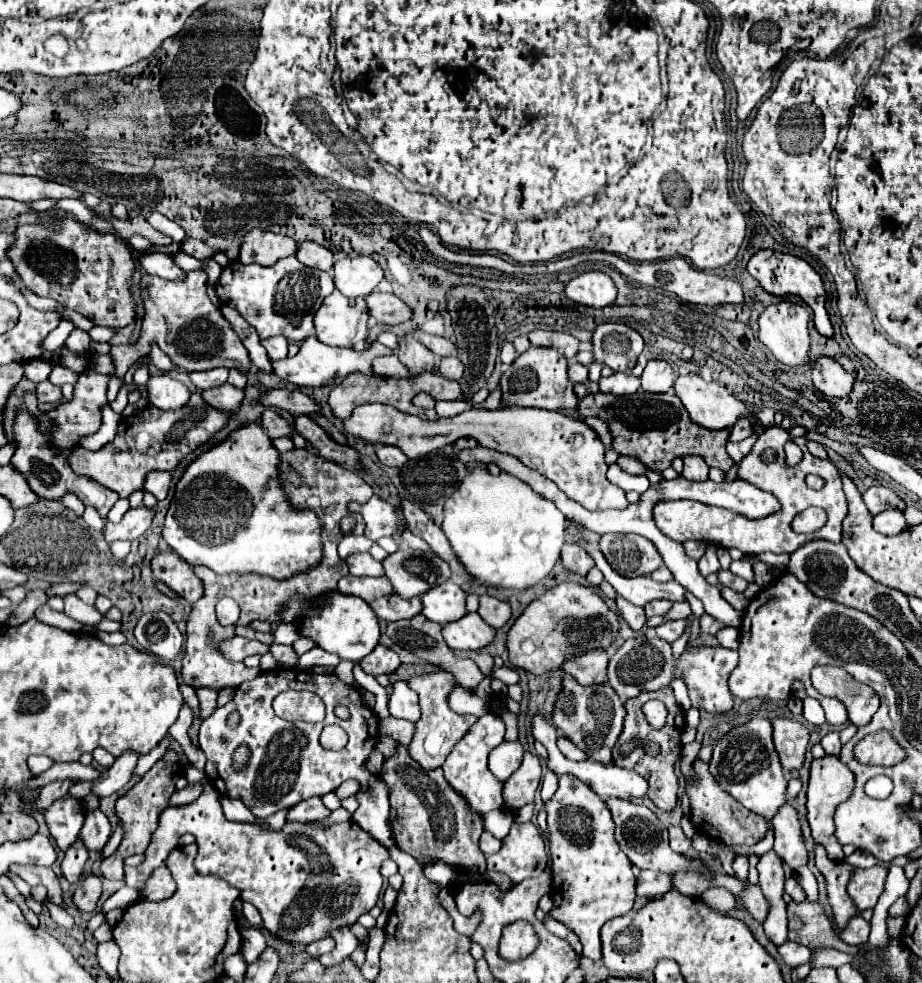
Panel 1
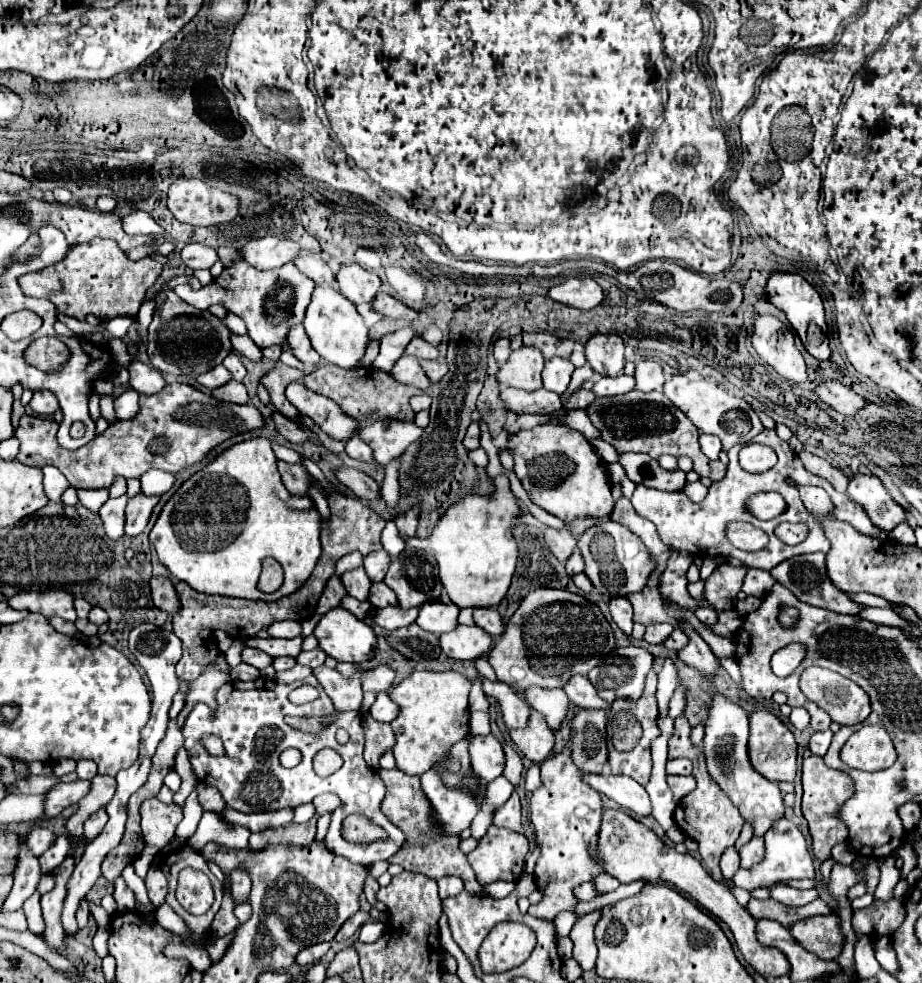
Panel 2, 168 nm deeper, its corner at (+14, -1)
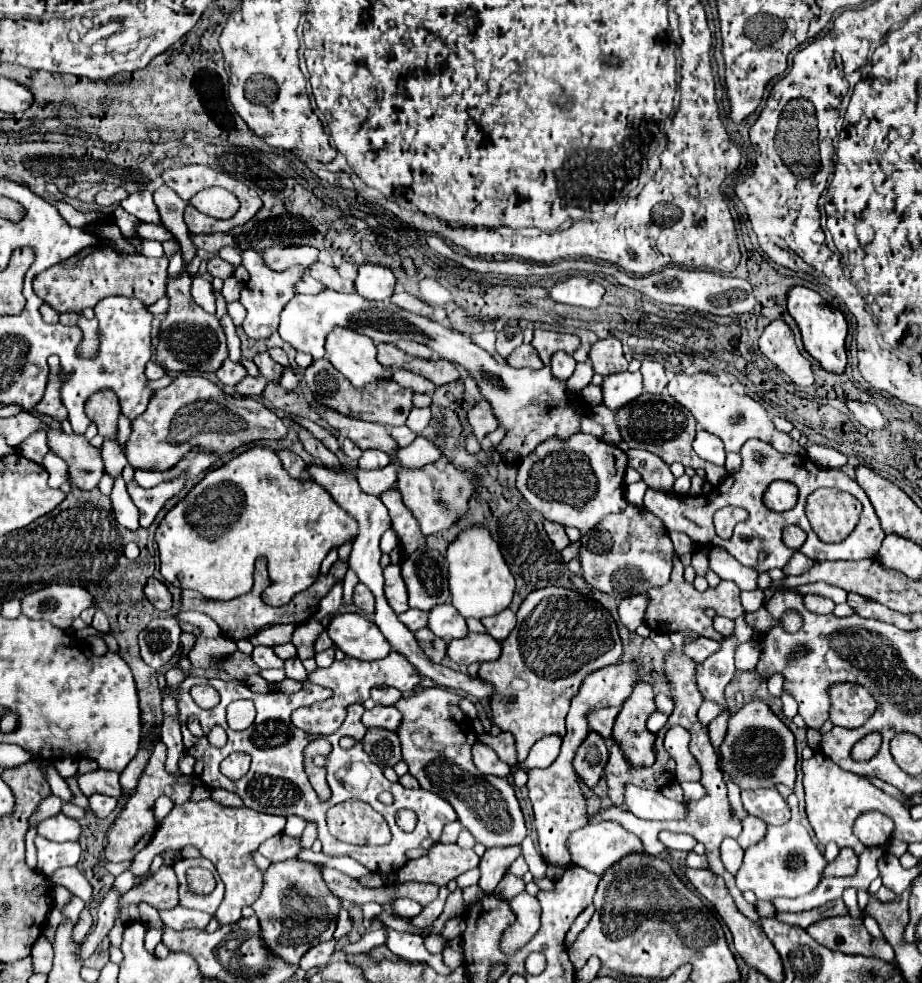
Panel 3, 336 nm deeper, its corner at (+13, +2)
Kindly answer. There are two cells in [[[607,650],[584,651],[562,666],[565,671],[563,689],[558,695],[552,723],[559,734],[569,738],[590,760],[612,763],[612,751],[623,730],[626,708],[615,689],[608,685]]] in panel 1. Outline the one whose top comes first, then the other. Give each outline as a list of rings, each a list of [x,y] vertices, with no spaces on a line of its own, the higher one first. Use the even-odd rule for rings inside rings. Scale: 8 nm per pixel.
[[[607,650],[584,651],[584,654],[572,658],[562,666],[565,675],[571,675],[581,686],[591,687],[608,684]]]
[[[565,675],[563,689],[558,695],[552,723],[559,734],[569,738],[590,760],[612,763],[612,751],[623,730],[626,708],[615,689],[608,684],[586,687],[578,684],[571,675]]]

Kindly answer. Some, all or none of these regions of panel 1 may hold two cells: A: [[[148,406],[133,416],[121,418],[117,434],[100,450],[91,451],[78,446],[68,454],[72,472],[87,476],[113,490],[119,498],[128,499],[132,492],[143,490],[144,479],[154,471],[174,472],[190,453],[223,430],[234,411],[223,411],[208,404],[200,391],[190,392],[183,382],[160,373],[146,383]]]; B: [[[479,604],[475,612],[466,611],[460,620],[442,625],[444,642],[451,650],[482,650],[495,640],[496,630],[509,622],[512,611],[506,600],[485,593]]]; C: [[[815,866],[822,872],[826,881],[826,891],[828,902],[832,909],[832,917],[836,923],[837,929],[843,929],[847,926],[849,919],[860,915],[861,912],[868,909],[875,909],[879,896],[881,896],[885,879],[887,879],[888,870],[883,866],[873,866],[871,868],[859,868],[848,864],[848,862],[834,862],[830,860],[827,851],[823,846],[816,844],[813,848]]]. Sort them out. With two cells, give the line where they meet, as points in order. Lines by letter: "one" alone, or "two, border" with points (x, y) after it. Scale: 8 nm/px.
A: two, border (191, 393), (188, 399), (176, 408), (162, 408), (151, 403), (149, 404)
B: two, border (476, 610), (487, 623), (496, 629)
C: two, border (855, 868), (848, 879), (846, 890), (860, 912)

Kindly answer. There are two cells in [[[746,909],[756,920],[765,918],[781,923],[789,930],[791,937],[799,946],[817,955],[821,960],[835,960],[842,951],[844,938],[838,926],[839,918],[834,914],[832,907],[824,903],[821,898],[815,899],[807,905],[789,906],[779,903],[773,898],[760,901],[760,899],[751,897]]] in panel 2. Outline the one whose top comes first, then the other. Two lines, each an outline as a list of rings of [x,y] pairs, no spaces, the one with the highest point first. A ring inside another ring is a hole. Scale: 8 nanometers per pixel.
[[[751,897],[746,909],[756,920],[772,919],[781,923],[785,928],[789,924],[795,923],[795,921],[800,921],[800,919],[805,919],[812,915],[828,915],[833,911],[832,907],[824,903],[821,898],[815,899],[815,901],[807,905],[789,906],[779,903],[773,898],[760,901],[760,899]]]
[[[832,911],[828,915],[812,915],[800,919],[789,924],[786,929],[803,949],[821,960],[835,960],[844,943],[838,921],[839,918]]]

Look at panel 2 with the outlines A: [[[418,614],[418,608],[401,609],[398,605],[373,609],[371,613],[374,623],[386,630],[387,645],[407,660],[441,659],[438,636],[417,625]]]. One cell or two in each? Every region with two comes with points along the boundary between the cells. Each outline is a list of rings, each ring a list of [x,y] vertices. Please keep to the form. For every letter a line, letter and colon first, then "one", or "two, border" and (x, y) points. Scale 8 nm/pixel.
A: two, border (415, 622), (413, 621), (405, 626), (398, 626), (387, 633)

